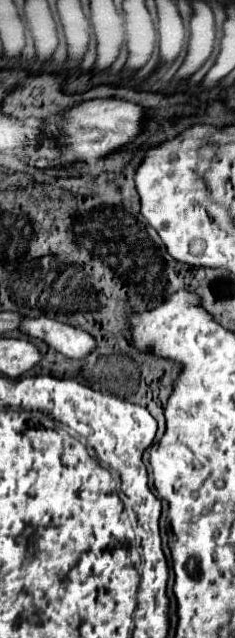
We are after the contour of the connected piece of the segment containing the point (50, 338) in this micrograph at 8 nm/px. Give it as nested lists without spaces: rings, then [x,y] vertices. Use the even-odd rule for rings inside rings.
[[[45,316],[25,318],[21,332],[27,332],[29,336],[47,342],[51,348],[55,348],[63,356],[75,358],[75,360],[87,358],[97,348],[97,342],[89,332],[81,328],[73,328],[69,324],[61,324]]]

